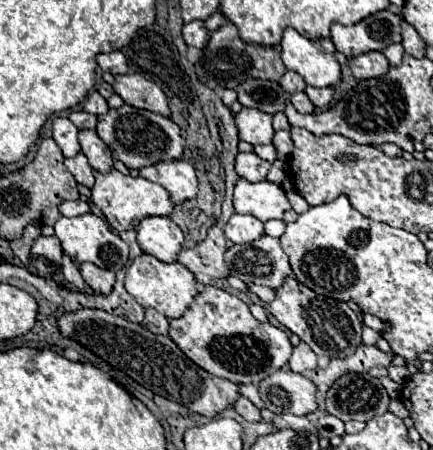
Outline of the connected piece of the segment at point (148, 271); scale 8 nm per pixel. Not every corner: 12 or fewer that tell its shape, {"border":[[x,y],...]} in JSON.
{"border":[[150,254],[132,260],[126,290],[144,308],[180,318],[196,276]]}

